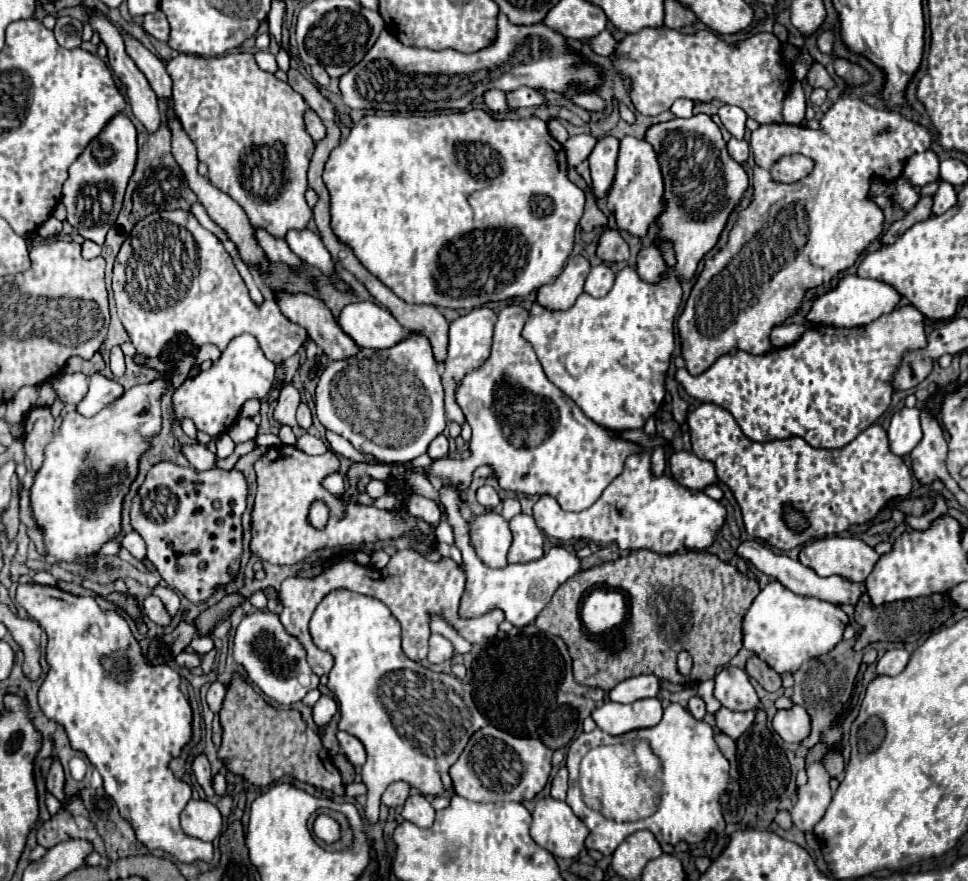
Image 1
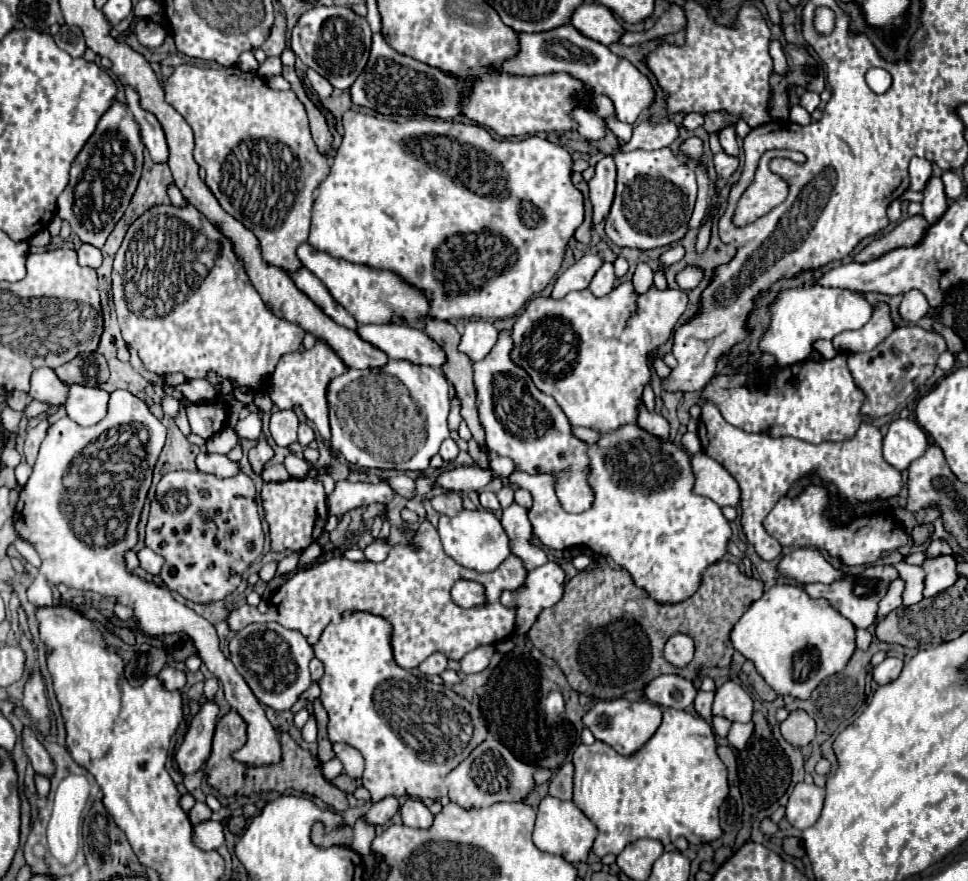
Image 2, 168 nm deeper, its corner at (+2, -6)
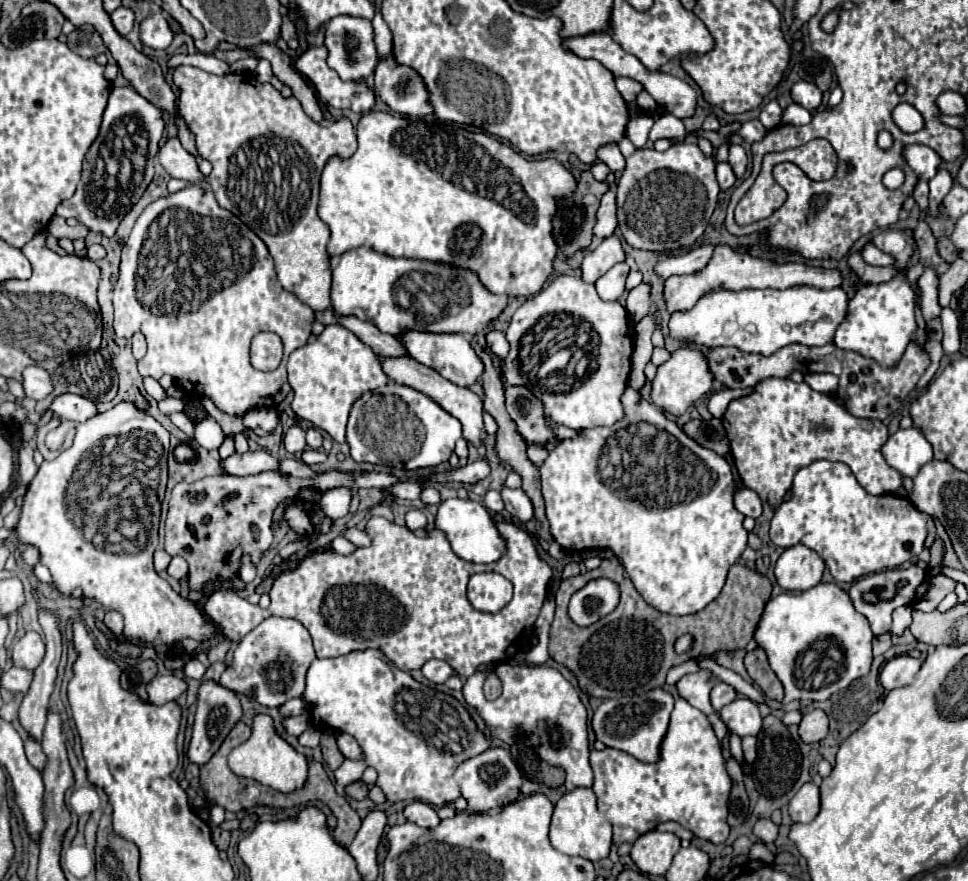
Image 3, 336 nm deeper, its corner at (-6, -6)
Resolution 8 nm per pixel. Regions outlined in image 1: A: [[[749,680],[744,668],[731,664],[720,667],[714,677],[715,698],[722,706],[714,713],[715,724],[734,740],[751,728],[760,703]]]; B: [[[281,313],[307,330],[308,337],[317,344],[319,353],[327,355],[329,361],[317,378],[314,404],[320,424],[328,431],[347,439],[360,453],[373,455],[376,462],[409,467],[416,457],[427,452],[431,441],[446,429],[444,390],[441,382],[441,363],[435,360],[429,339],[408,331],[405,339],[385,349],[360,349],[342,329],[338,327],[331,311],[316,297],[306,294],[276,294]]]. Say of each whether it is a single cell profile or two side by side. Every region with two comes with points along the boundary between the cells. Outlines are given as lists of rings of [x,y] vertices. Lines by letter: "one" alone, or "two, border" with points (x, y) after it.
A: two, border (722, 706), (739, 711), (755, 710)
B: two, border (360, 350), (346, 358), (329, 360)

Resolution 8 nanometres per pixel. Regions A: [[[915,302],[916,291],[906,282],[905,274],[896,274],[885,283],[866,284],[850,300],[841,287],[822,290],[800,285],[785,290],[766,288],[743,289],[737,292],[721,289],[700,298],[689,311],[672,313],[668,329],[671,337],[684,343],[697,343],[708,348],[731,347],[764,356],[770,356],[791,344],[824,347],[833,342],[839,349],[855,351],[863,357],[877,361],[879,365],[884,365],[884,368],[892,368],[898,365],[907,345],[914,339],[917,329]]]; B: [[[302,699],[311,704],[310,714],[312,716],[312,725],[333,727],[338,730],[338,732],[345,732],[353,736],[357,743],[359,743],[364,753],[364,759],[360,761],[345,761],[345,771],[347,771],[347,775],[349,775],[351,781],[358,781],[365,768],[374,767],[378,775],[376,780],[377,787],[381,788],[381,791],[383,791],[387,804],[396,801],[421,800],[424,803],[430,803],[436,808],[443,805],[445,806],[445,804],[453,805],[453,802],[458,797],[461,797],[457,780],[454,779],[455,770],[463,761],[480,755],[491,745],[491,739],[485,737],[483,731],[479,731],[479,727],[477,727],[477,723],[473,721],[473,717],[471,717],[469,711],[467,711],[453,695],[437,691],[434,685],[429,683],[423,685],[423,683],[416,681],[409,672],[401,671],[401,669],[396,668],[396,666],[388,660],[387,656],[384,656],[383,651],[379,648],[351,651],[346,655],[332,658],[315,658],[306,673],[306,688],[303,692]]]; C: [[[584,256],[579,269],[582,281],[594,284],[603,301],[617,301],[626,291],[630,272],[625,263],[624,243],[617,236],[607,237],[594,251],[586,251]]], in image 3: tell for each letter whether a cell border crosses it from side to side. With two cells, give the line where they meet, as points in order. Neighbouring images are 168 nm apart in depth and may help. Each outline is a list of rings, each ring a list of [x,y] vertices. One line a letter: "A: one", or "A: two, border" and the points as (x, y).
A: two, border (850, 300), (847, 305), (846, 315), (835, 329), (832, 341)
B: one
C: two, border (624, 262), (613, 264), (594, 284)

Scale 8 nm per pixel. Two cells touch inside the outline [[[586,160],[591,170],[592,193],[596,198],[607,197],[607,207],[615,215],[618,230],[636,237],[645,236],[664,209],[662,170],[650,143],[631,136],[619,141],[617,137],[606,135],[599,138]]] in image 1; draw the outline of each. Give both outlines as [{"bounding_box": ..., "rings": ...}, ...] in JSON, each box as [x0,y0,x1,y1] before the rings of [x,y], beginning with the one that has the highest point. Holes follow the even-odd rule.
[{"bounding_box":[586,136,620,198],"rings":[[[603,136],[601,139],[599,138],[586,159],[591,170],[592,193],[596,195],[596,198],[606,196],[613,183],[619,147],[620,141],[617,137]]]},{"bounding_box":[606,136,664,237],"rings":[[[626,136],[620,141],[616,172],[613,183],[606,193],[607,207],[613,213],[618,230],[636,237],[645,236],[647,230],[664,209],[664,182],[657,155],[644,139]]]}]

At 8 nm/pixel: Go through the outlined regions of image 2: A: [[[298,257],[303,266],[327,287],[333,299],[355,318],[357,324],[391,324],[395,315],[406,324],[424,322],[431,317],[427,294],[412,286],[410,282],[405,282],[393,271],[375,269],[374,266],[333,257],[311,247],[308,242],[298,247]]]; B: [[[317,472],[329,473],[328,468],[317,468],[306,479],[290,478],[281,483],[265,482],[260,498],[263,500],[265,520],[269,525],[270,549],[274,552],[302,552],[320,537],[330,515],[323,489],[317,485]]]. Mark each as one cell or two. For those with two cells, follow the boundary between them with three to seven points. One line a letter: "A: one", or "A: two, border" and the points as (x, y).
A: one
B: one

